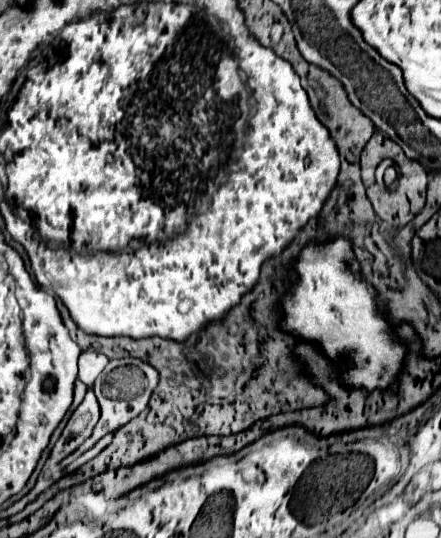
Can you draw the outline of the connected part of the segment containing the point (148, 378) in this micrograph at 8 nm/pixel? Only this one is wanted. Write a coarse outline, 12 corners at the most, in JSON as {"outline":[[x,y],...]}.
{"outline":[[110,360],[92,386],[102,406],[94,446],[148,406],[158,370]]}

